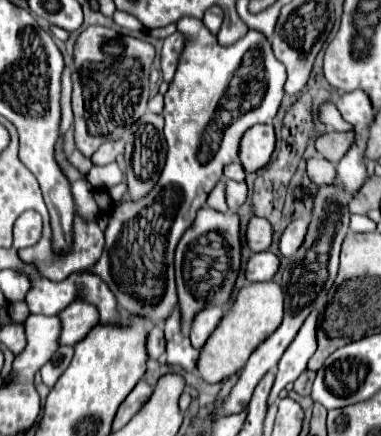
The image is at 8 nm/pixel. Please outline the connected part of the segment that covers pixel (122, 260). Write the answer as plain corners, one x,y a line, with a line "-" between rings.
182,17
178,21
178,31
186,35
188,45
180,56
174,81
170,83
170,89
164,95
162,115
166,121
164,125
164,137
168,147
166,165
160,173
158,183
152,187
152,191
146,197
138,201
128,199
114,207
114,211
108,215
108,227
104,231
106,245
102,257
88,269
92,275
98,275
110,287
122,311
126,311
128,315
144,317
152,325
166,321
178,305
176,283
174,283
174,249
178,241
182,239
184,231
192,225
196,211
206,205
206,197
220,181
224,167
228,163
240,161
238,153
244,133
252,125
272,123
282,103
284,97
282,87
286,81
284,65
274,57
268,39
264,35
258,35
258,31
254,29
250,29
246,37
242,37
238,43
230,45
228,49
218,43
216,36
204,27
200,19

